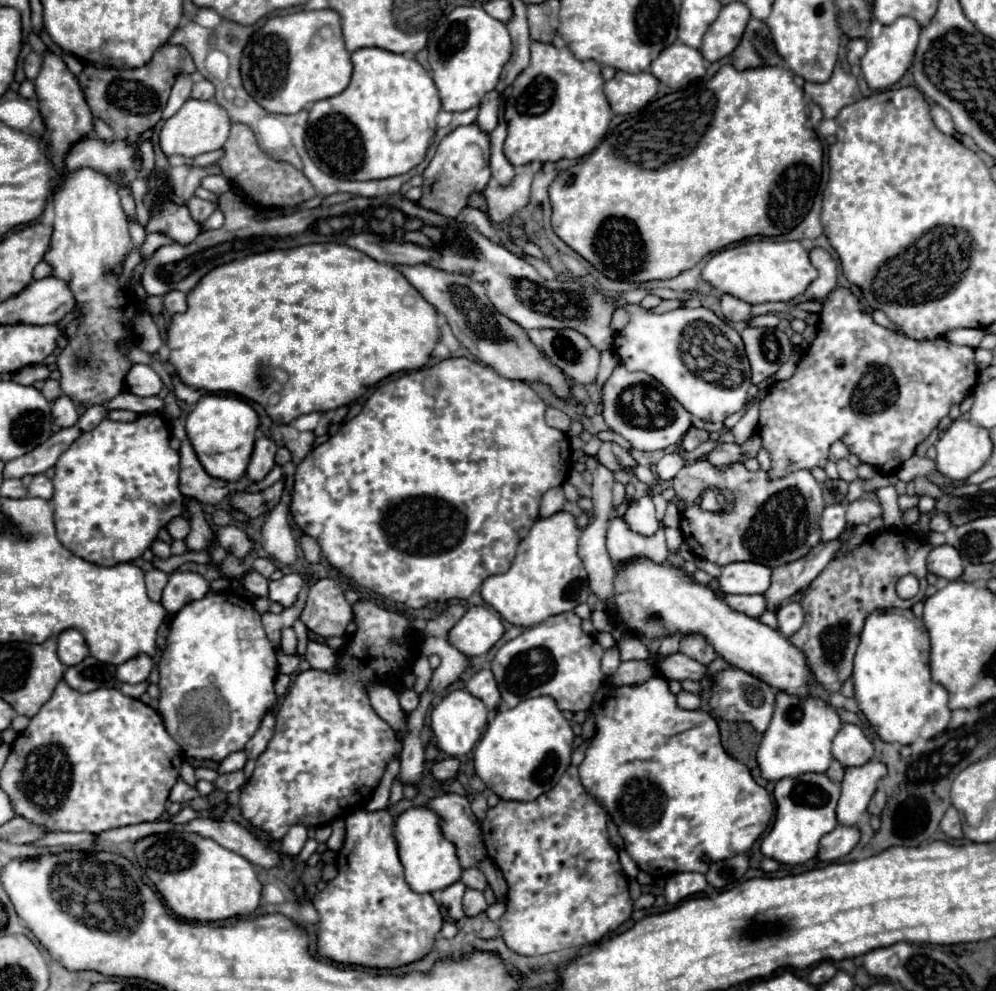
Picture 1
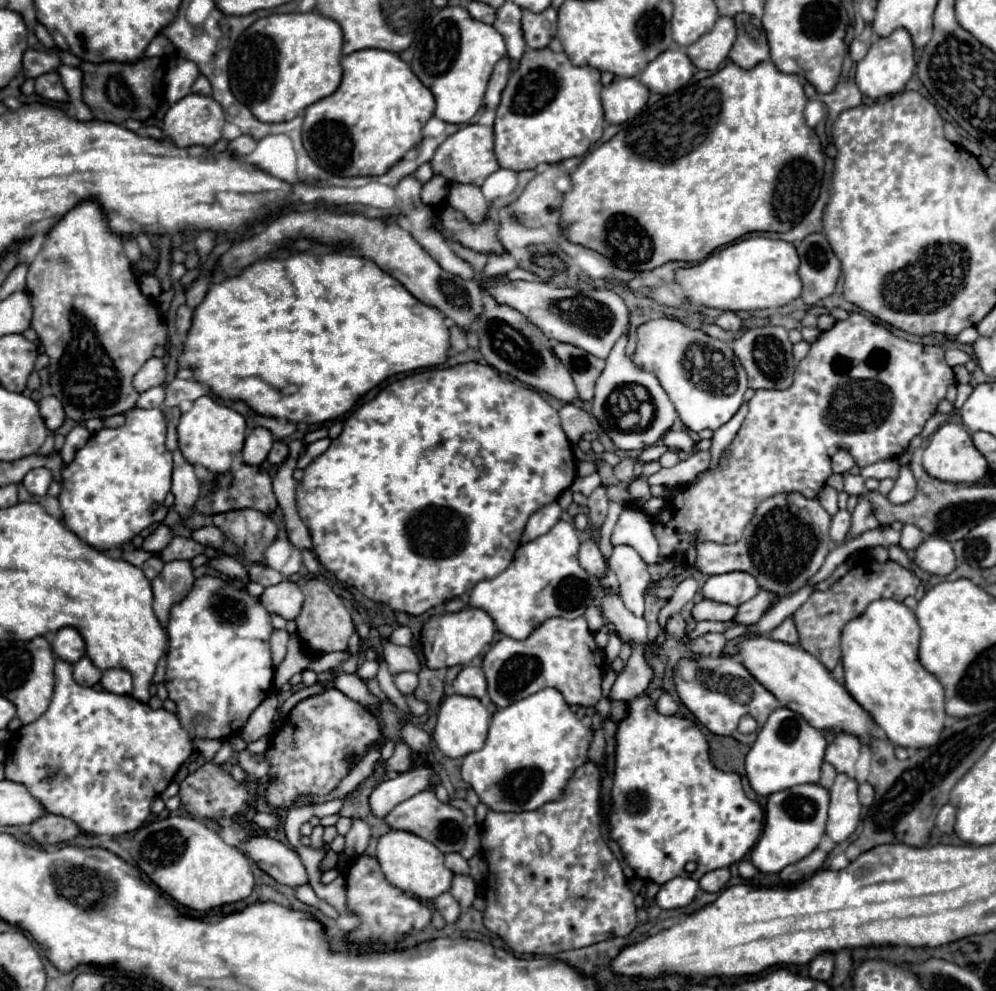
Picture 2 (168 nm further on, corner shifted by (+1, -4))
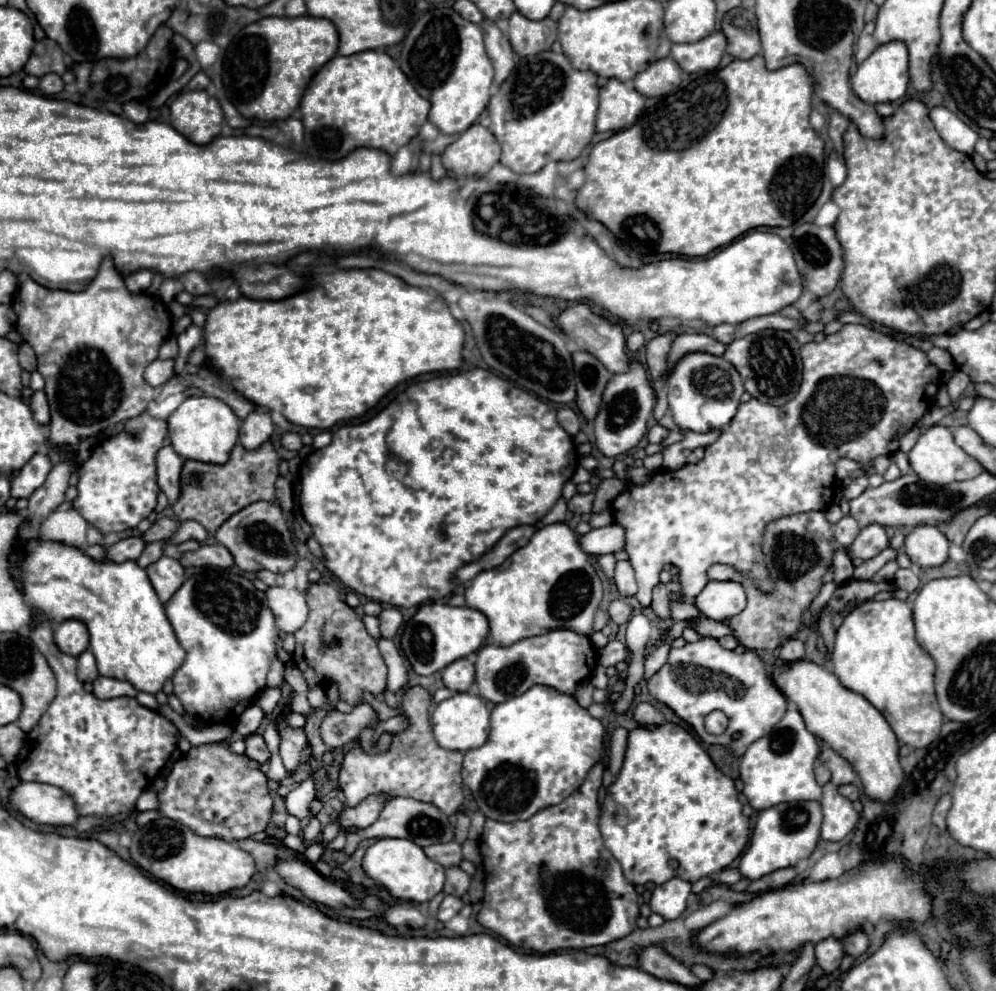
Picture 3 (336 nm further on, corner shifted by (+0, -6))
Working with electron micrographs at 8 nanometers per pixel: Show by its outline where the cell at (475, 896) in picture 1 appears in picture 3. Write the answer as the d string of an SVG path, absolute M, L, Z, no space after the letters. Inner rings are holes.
M458 866L454 868L448 868L446 870L446 884L444 884L444 894L450 894L450 896L458 896L462 898L470 888L470 876L460 870Z

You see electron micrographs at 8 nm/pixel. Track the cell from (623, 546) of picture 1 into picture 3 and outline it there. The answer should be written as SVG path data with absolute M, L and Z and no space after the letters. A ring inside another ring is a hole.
M618 560L616 562L616 570L614 570L614 580L618 586L618 592L622 596L634 596L638 586L636 586L636 578L634 578L634 570L632 564L628 560Z

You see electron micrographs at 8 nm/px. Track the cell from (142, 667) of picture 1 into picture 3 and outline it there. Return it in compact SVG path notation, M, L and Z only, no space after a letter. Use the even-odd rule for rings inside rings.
M98 676L94 682L94 696L98 698L120 698L120 696L136 696L136 688L130 682Z

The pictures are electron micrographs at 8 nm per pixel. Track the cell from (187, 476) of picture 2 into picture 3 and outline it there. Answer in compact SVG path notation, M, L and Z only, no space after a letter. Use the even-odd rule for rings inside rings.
M172 446L162 448L162 450L158 452L158 456L156 456L156 468L158 468L160 490L168 496L170 504L178 502L178 498L180 498L180 494L182 494L182 486L180 486L182 466L184 466L184 460L174 452Z

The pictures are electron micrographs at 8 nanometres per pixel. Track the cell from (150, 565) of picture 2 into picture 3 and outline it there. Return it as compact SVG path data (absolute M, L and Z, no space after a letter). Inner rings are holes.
M152 542L152 544L146 544L142 556L136 560L142 568L148 568L150 564L154 564L156 560L162 558L162 544L164 542Z

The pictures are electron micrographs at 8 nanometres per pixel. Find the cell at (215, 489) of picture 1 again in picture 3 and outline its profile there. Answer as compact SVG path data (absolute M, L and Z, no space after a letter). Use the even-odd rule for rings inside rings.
M254 502L252 506L246 506L244 510L236 512L232 518L228 518L214 534L214 538L230 550L234 556L234 562L244 572L258 572L258 570L270 570L276 574L288 572L298 556L296 548L288 530L288 524L282 516L282 510L278 504L270 502Z

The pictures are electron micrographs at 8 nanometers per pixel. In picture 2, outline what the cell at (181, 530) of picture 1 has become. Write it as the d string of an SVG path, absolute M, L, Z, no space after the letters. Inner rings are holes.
M159 524L145 540L143 540L143 544L141 544L141 550L145 550L145 552L151 552L151 554L159 554L167 544L169 544L169 540L173 538L173 534L171 534L171 530L167 528L167 526L163 526L163 524Z

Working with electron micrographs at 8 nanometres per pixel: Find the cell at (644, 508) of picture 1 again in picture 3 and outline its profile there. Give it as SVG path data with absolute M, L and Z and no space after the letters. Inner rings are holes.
M620 524L594 528L590 534L580 536L580 546L588 554L614 554L614 552L620 552L626 546L624 528Z

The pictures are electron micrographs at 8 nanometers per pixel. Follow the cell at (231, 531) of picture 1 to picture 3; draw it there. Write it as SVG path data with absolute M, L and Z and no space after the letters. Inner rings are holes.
M182 522L180 524L180 530L176 530L176 534L170 538L172 544L178 544L178 542L186 542L186 540L198 540L198 542L204 542L208 538L208 532L204 530L204 526L200 526L198 522Z

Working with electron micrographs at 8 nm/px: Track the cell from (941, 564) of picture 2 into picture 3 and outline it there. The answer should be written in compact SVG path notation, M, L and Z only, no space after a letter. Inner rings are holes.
M916 526L908 532L904 552L920 568L936 568L948 560L950 542L936 526Z

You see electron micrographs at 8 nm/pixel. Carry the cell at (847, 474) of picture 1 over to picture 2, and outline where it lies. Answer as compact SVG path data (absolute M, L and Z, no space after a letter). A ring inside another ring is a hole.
M845 474L845 486L843 490L849 494L849 496L859 496L863 494L867 488L865 488L865 480L861 476L853 476L853 474Z

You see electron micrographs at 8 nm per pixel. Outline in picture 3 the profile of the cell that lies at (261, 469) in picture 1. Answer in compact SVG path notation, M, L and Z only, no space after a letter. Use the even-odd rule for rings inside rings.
M252 412L240 428L238 444L246 450L258 450L262 444L270 440L274 432L274 424L266 412Z

